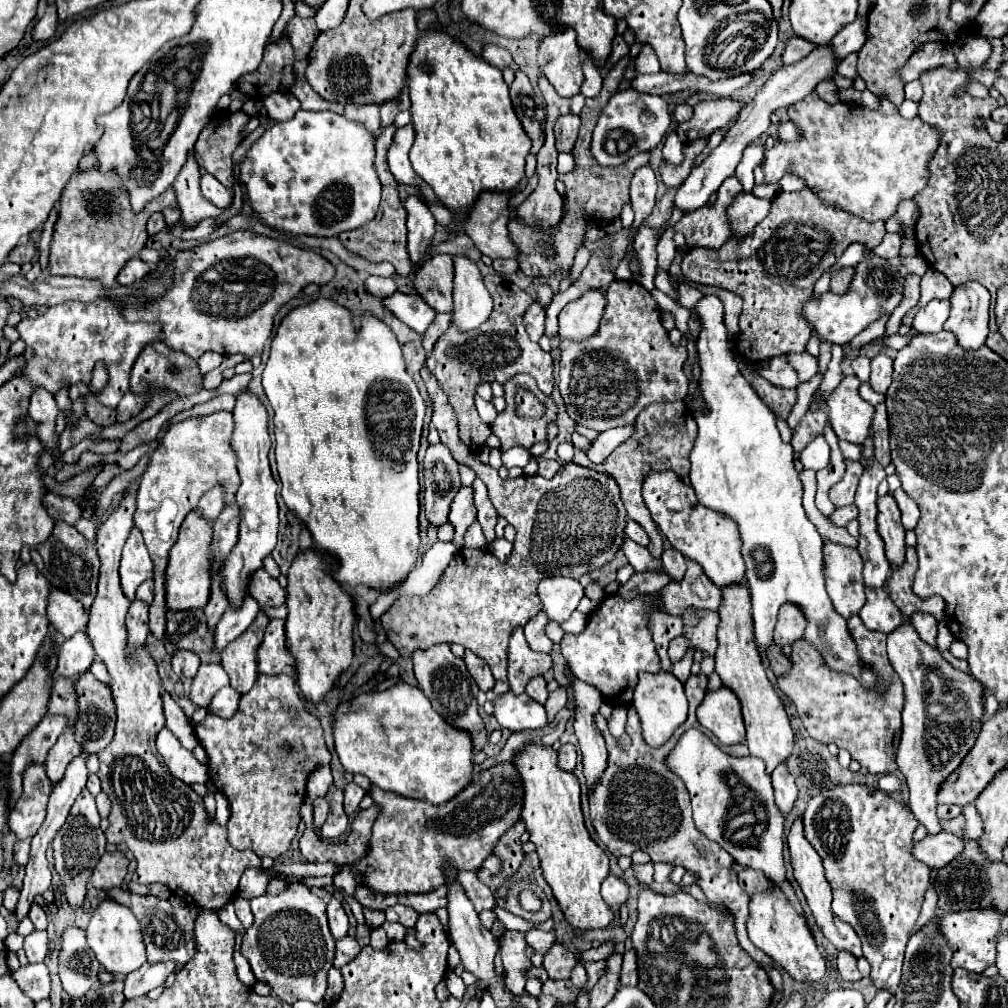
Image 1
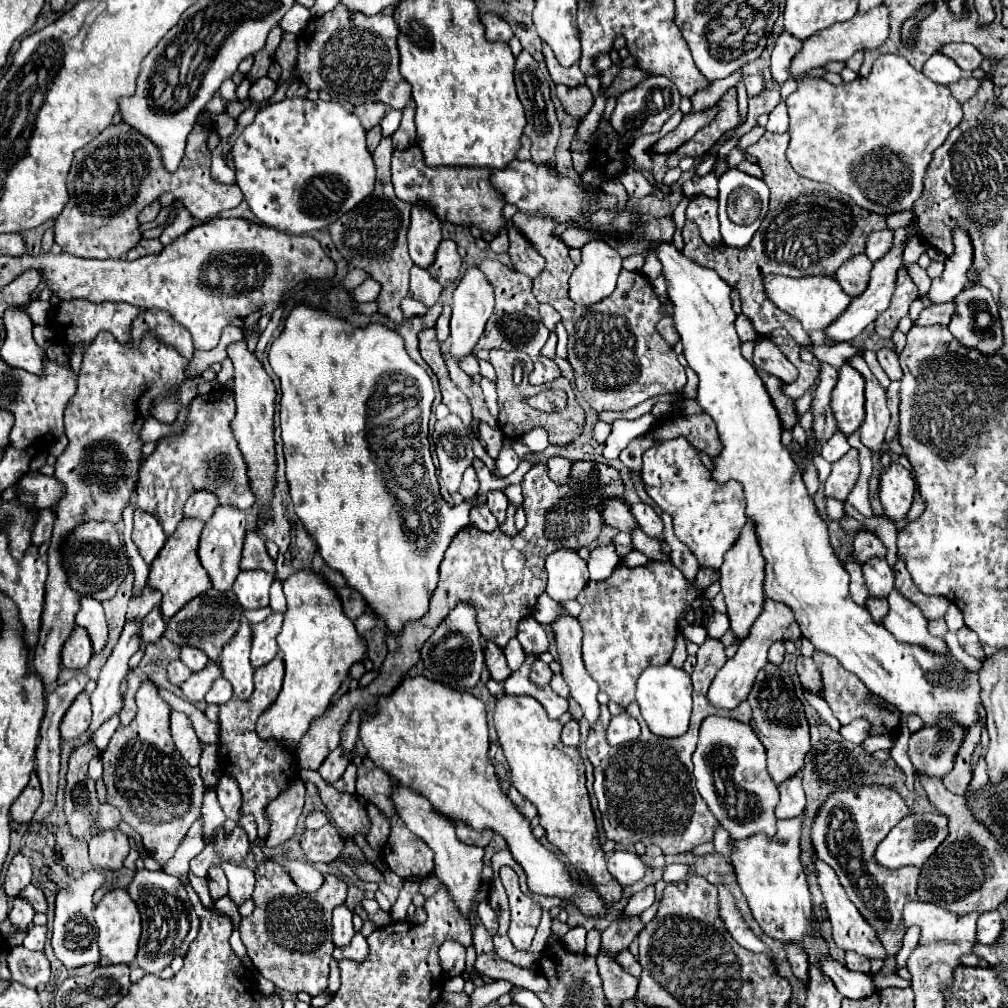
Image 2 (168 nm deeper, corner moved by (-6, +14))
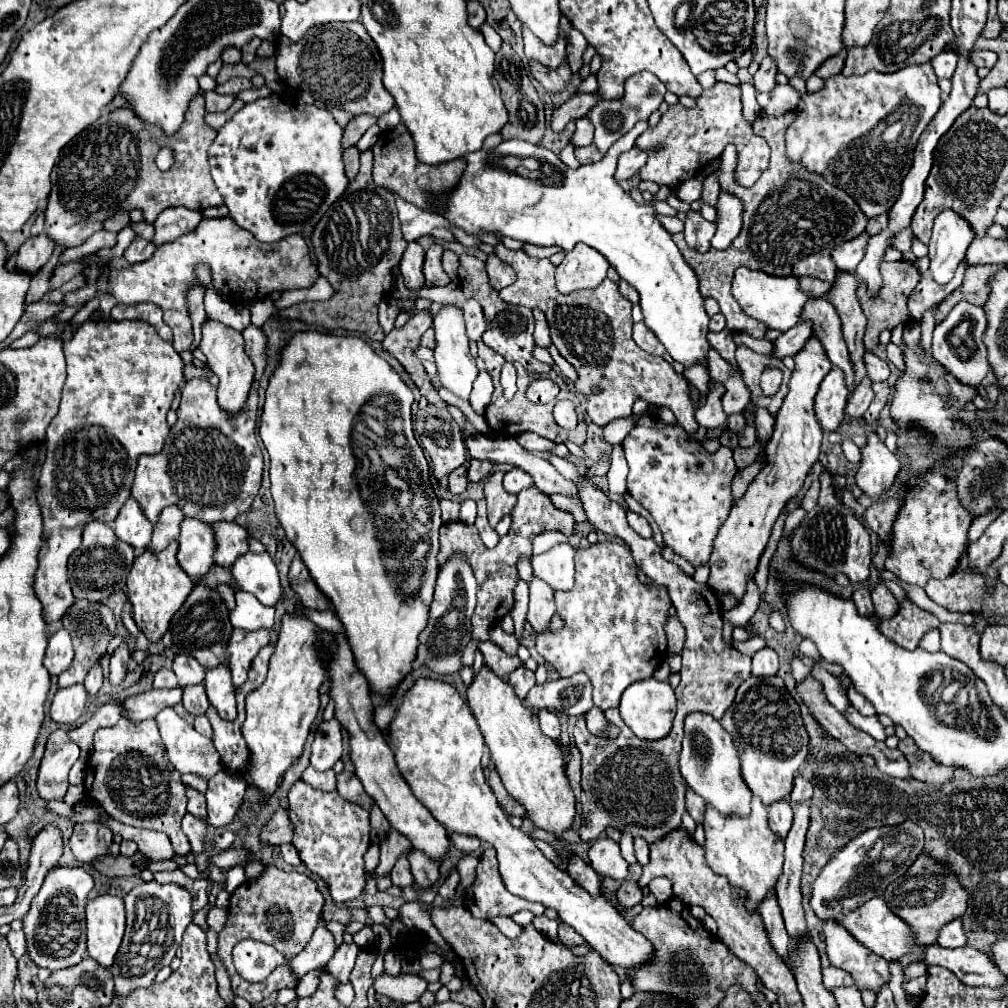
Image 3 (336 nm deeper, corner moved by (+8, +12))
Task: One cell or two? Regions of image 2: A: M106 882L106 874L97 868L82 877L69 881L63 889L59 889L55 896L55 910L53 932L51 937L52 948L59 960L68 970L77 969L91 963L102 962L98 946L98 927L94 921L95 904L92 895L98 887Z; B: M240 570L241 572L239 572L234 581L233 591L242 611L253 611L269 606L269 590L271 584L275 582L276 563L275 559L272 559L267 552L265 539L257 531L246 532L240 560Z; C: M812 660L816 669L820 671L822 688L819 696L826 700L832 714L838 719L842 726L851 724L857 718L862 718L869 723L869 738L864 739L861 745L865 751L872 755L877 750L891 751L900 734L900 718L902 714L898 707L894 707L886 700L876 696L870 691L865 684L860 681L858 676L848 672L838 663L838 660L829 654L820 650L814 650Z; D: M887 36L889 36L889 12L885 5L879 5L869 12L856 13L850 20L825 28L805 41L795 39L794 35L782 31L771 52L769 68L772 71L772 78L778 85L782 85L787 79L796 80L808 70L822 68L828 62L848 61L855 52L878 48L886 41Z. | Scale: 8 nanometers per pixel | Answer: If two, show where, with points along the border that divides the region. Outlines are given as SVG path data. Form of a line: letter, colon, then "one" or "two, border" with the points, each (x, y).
A: one
B: two, border (241, 571), (263, 569), (273, 575)
C: two, border (869, 736), (883, 735), (897, 736)
D: two, border (803, 41), (799, 50), (789, 61), (789, 78)

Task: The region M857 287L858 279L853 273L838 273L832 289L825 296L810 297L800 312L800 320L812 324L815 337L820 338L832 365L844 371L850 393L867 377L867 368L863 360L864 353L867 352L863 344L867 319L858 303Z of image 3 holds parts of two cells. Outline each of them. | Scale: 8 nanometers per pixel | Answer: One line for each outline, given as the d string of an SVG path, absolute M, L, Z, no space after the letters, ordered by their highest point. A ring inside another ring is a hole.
M838 273L832 289L825 295L831 300L841 320L844 342L853 366L855 387L867 377L867 368L863 360L864 353L867 352L863 344L867 319L858 303L857 287L858 279L853 273Z
M825 296L810 297L800 312L800 320L812 324L815 337L820 338L832 365L844 371L846 385L852 393L855 389L853 366L844 342L841 320L831 300Z

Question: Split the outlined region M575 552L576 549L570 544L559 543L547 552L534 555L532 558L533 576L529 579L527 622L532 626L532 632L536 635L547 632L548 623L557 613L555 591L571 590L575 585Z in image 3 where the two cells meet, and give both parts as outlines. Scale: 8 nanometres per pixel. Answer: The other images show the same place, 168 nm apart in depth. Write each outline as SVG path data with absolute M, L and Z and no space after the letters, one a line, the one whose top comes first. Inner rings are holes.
M568 543L552 546L547 552L534 555L533 575L543 579L554 590L571 590L575 585L575 552Z
M533 575L529 579L529 605L527 622L532 632L539 635L547 632L548 623L557 613L555 591L547 582Z

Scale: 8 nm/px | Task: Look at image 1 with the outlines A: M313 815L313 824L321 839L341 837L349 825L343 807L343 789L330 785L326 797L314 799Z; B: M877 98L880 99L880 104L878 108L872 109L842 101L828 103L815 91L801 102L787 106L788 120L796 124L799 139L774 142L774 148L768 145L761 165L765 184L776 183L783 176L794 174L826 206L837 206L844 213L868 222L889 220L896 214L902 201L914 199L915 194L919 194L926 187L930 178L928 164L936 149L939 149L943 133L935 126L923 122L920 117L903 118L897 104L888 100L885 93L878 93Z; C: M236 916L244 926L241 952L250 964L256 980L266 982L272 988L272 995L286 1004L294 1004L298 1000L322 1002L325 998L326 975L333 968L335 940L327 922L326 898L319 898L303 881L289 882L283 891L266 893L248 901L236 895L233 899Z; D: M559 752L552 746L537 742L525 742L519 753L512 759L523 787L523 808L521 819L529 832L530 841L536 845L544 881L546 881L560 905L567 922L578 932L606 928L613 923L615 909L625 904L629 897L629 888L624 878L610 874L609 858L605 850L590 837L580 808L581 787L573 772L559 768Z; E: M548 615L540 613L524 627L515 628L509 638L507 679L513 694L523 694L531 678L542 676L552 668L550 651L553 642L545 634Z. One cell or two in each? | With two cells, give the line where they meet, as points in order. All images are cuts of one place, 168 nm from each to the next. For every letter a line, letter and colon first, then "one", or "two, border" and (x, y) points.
A: two, border (326, 796), (329, 809), (318, 831)
B: one
C: two, border (250, 901), (249, 905), (253, 921), (247, 930)
D: two, border (610, 874), (601, 884), (600, 892), (603, 899), (614, 909)
E: two, border (523, 627), (527, 644), (535, 651), (548, 653)

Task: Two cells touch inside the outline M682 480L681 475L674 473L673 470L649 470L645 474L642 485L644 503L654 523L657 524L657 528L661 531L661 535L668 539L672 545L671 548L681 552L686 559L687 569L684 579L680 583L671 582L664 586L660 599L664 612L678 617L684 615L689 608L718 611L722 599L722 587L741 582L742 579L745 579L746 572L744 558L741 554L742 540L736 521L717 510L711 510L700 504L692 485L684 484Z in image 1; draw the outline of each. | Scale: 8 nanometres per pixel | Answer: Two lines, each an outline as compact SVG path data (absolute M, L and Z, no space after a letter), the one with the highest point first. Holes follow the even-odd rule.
M649 470L645 474L642 496L654 523L657 524L661 535L668 539L668 542L672 545L671 548L681 552L685 559L699 564L704 574L712 580L715 586L722 589L728 584L741 582L742 579L745 579L746 566L741 554L742 540L736 521L723 513L717 512L717 510L711 510L700 504L692 485L684 484L682 480L681 475L674 473L673 470Z
M686 559L686 573L680 583L664 586L660 602L664 612L681 617L689 608L718 611L722 591L694 561Z

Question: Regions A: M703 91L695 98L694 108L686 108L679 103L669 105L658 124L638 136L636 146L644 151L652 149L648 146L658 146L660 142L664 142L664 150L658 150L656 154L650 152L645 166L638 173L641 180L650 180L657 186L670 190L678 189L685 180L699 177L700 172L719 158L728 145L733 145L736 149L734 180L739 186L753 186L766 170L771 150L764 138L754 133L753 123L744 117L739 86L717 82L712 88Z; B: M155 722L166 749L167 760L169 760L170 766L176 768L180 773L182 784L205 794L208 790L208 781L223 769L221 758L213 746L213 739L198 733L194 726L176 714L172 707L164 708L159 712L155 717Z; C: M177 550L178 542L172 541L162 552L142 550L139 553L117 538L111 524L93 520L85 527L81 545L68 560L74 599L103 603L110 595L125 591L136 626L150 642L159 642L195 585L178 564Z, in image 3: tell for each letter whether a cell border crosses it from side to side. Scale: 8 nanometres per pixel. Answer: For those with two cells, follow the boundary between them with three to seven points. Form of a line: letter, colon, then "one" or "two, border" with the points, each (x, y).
A: one
B: two, border (181, 775), (193, 773), (207, 781)
C: two, border (139, 553), (134, 558), (127, 574), (125, 590)

